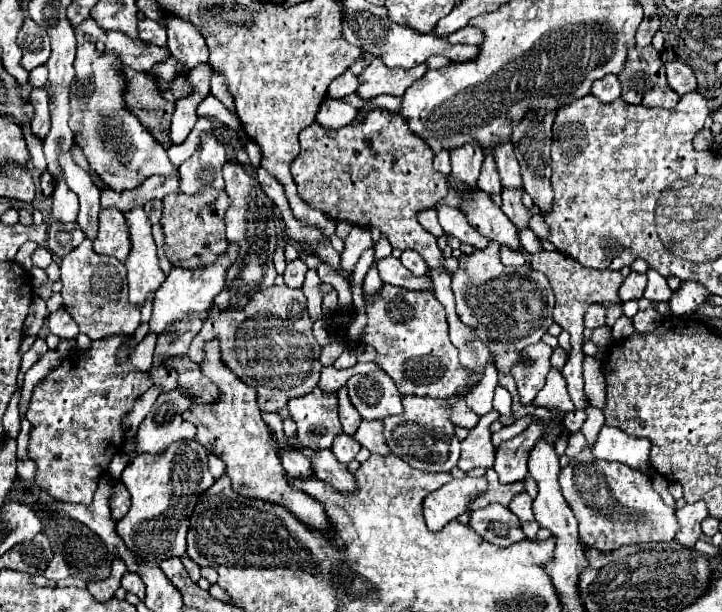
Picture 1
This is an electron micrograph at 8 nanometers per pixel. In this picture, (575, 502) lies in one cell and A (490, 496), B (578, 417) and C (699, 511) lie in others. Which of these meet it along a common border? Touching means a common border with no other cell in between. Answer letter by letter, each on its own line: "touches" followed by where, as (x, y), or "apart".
A: apart
B: touches (585, 419)
C: touches (677, 523)

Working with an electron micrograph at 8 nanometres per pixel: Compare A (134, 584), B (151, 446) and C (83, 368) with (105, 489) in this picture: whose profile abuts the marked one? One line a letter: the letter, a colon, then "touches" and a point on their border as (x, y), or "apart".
A: touches (132, 571)
B: apart
C: touches (83, 503)

